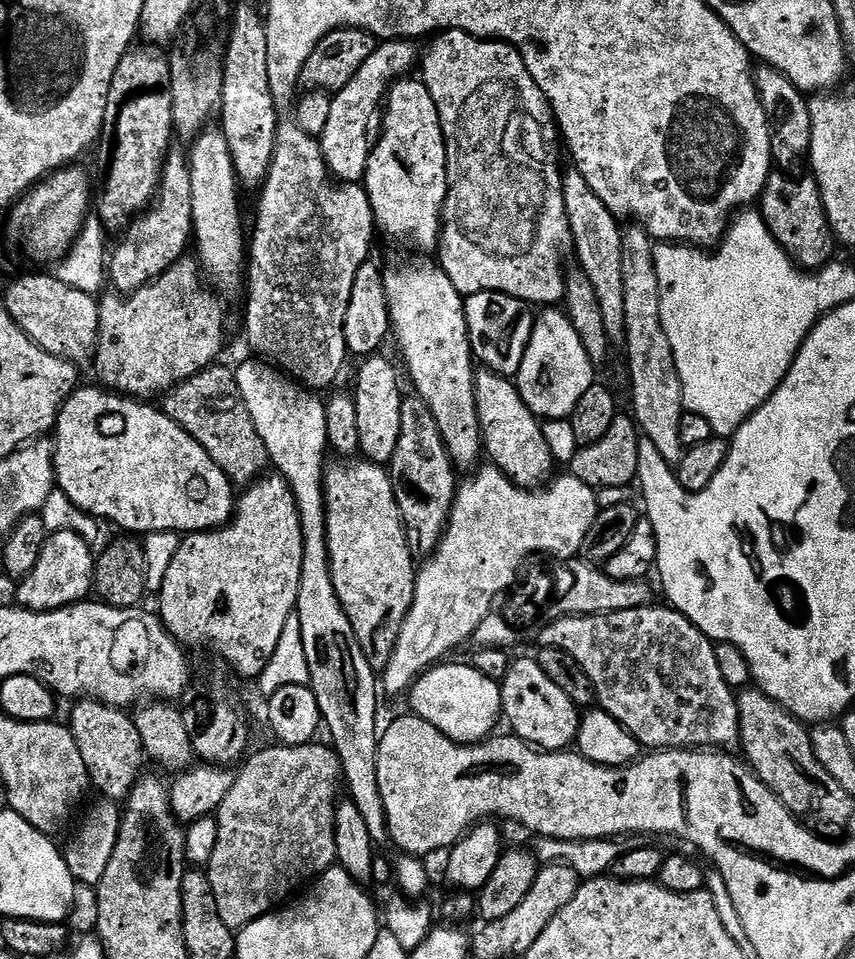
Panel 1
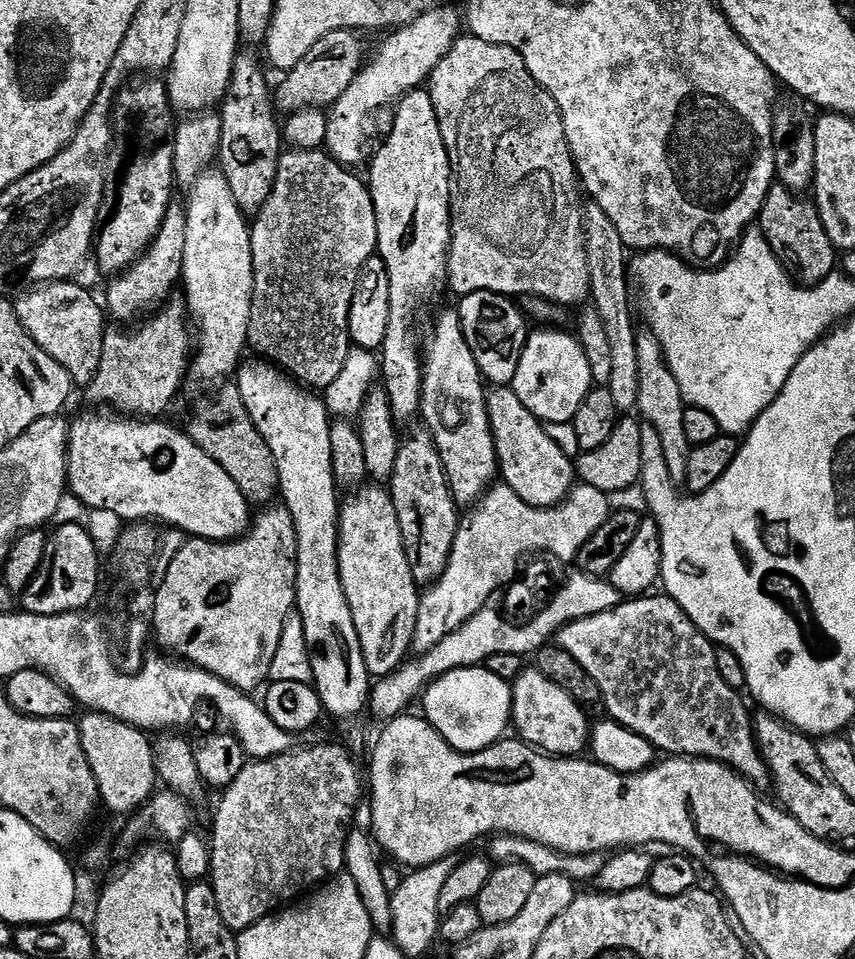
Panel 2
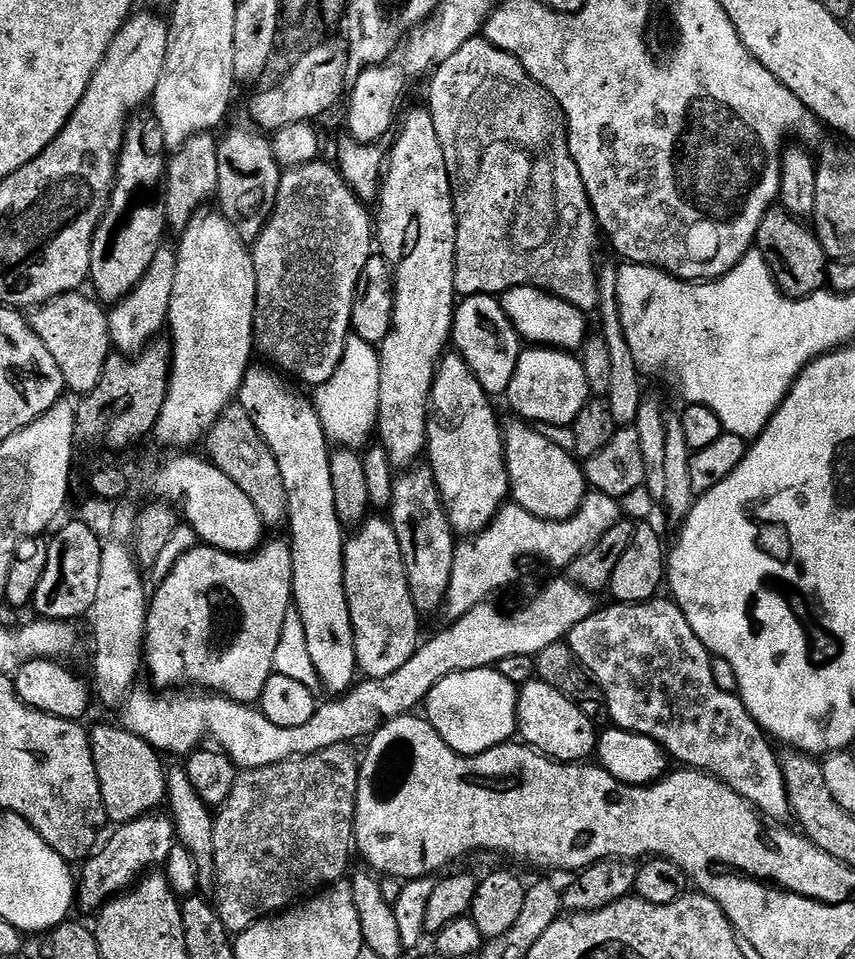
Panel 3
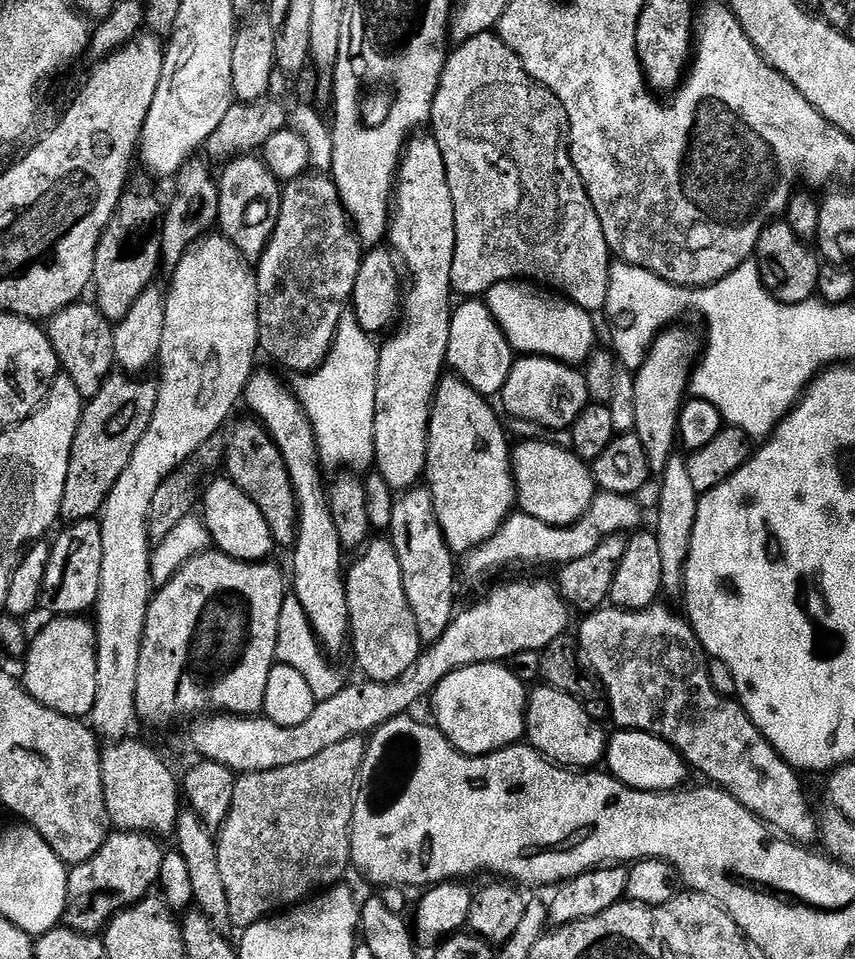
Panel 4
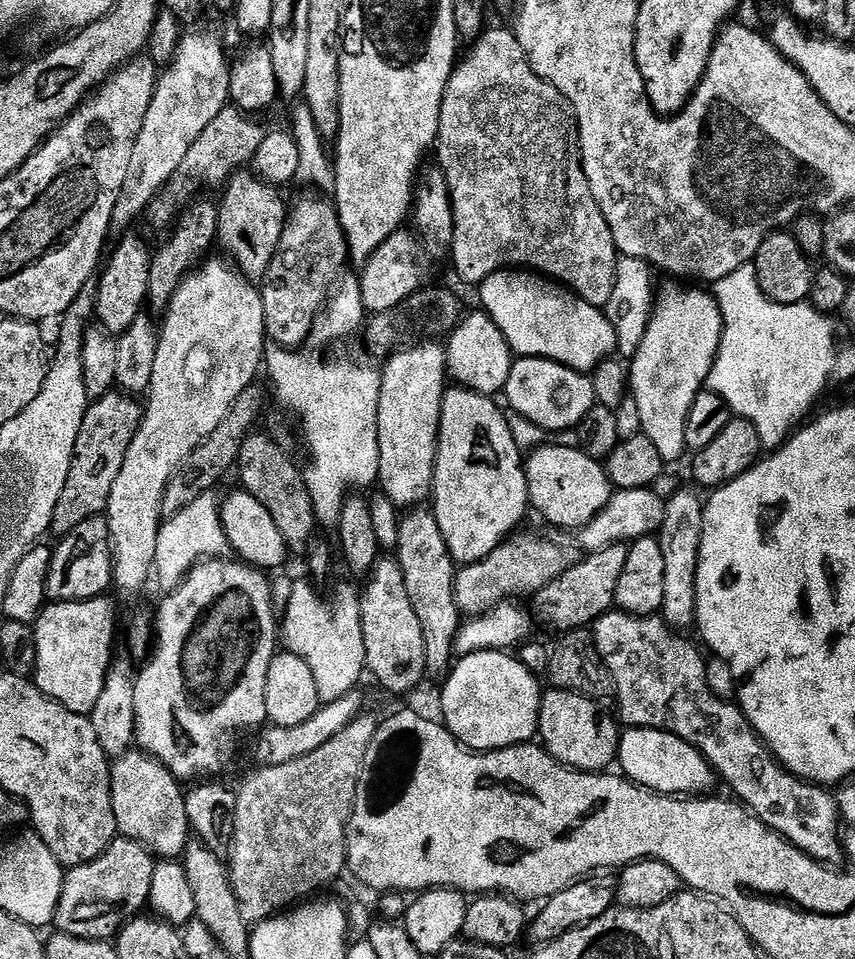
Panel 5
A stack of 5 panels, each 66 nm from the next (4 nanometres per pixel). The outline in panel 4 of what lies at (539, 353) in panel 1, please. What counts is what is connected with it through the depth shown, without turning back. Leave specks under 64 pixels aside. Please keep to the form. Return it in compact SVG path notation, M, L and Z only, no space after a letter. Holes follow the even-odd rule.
M525 355L513 363L510 378L502 393L503 400L509 417L529 420L549 430L568 430L578 418L578 414L582 414L582 410L590 402L590 397L583 371L570 364L550 360L547 356Z

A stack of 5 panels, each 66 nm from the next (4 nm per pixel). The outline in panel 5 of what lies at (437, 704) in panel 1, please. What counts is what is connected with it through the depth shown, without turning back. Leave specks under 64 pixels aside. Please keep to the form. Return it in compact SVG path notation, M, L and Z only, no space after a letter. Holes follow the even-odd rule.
M504 650L475 652L461 656L443 683L440 708L444 711L442 723L465 748L477 752L496 752L515 744L527 744L537 739L540 731L541 681L515 655Z

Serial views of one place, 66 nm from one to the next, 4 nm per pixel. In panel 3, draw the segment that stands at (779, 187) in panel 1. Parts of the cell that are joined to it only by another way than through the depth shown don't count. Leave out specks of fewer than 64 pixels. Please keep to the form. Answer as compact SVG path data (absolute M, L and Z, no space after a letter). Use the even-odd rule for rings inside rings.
M773 206L762 218L762 226L758 226L758 251L764 255L766 262L770 266L772 276L776 280L776 285L780 287L780 291L786 296L809 296L815 292L821 291L828 283L828 265L830 263L827 254L824 252L822 242L816 236L815 231L811 227L808 228L801 217L796 216L792 212L788 212L783 206Z

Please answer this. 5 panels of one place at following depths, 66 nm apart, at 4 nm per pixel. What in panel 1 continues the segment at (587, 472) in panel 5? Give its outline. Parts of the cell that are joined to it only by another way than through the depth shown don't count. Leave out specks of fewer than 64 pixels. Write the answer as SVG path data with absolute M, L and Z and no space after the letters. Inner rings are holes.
M487 370L477 371L474 382L474 402L478 410L478 422L480 423L480 439L483 451L489 456L491 463L503 474L509 476L513 484L519 488L538 488L548 483L552 472L552 448L540 429L541 421L526 406L526 402L520 396L520 390L507 376L497 376L496 373Z

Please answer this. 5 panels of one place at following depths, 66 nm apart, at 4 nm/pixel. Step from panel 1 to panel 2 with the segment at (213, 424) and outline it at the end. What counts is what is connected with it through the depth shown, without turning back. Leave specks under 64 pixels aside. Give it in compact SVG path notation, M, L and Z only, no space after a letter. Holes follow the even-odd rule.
M228 382L224 386L224 393L213 404L200 404L193 410L192 421L186 425L188 437L202 451L210 454L210 458L214 458L214 462L218 462L222 470L230 474L230 478L234 478L236 485L244 491L253 505L275 501L280 479L274 454L270 454L270 446L266 446L266 438L258 434L258 426L254 426L240 393L236 391L235 383Z

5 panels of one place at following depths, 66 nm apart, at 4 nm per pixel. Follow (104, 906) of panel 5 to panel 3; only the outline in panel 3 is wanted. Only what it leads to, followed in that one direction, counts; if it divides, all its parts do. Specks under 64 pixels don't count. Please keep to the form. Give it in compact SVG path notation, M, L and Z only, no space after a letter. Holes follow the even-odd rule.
M154 811L147 816L127 820L125 824L115 829L116 833L108 841L107 839L103 841L104 849L102 844L99 851L83 861L84 869L78 872L79 907L81 904L86 911L95 913L121 892L127 892L149 870L167 861L170 850L174 850L178 843L176 826L171 815L160 815L159 811Z

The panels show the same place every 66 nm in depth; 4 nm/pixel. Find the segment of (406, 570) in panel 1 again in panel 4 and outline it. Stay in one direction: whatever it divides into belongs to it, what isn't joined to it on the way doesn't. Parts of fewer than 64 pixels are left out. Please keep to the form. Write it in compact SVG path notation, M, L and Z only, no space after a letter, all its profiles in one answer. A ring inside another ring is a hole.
M369 539L362 551L351 561L346 572L346 602L348 603L348 623L350 625L350 648L356 651L356 660L367 679L383 684L395 684L402 674L406 674L416 663L422 651L418 622L414 622L414 610L406 598L406 586L402 586L402 562L394 550L391 539Z

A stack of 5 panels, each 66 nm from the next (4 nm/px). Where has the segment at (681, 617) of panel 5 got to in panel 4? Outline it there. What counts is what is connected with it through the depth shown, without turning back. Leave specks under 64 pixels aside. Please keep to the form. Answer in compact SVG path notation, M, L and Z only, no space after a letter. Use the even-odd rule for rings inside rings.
M680 454L672 455L669 464L659 477L661 502L654 509L654 516L656 516L654 531L658 538L658 550L662 553L662 582L669 593L671 591L679 593L683 589L685 568L692 549L692 535L702 495L698 490L694 490L694 482L690 478L687 459L683 455L680 456Z

